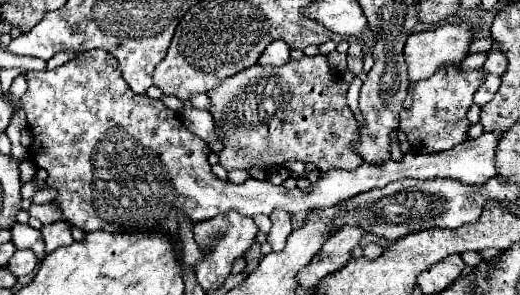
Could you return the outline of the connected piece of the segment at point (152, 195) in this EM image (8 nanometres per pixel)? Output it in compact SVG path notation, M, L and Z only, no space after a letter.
M85 51L79 53L77 59L51 69L51 71L29 71L27 75L27 91L21 97L23 111L27 115L27 123L33 135L33 143L29 147L31 161L45 169L49 173L47 183L59 191L59 197L55 203L61 207L65 219L71 225L77 225L85 233L91 231L167 231L171 235L177 233L177 215L185 213L193 221L205 221L219 213L237 211L245 217L255 217L259 213L271 215L275 209L283 209L287 213L303 213L317 207L333 207L343 199L355 197L363 191L385 187L391 181L413 177L413 179L435 179L435 177L451 177L461 183L485 183L487 179L495 177L495 147L499 141L499 133L485 133L479 139L463 141L459 147L453 147L451 151L441 151L435 155L419 155L419 153L407 153L401 161L385 161L383 165L363 163L353 171L343 169L331 169L327 173L321 173L315 183L311 183L307 189L285 189L277 187L269 181L257 181L247 179L239 185L231 181L221 181L213 175L211 165L207 161L209 147L203 139L199 139L195 133L191 133L181 117L163 105L161 99L151 99L147 95L133 93L119 67L117 59L103 51Z

